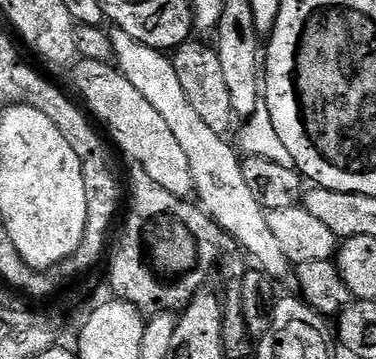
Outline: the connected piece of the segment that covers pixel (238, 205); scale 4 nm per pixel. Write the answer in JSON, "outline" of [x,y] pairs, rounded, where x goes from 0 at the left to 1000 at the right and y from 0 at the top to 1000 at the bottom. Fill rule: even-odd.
{"outline":[[[295,81],[290,100],[314,192],[340,223],[351,223],[372,267],[383,267],[383,279],[394,279],[394,290],[404,290],[404,301],[415,301],[415,312],[436,323],[447,357],[457,357],[457,379],[479,390],[479,412],[489,412],[489,435],[500,435],[500,457],[511,468],[516,540],[535,582],[545,585],[620,671],[625,666],[660,705],[681,716],[689,749],[726,783],[774,783],[782,769],[779,738],[763,724],[753,691],[713,632],[710,588],[697,582],[686,549],[649,501],[646,443],[636,421],[620,404],[612,409],[593,376],[577,373],[561,351],[543,345],[532,312],[495,262],[460,170],[434,142],[394,134],[372,123],[372,111],[351,111],[351,100],[340,100],[340,89],[327,84]]]}

